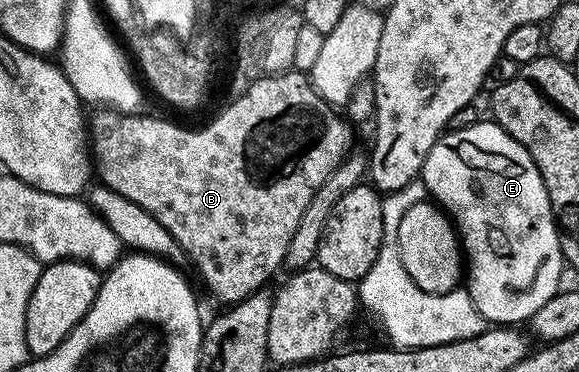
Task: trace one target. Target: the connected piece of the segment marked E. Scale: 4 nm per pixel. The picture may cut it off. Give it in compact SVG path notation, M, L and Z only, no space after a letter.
M479 121L467 129L449 131L442 134L437 144L431 149L431 153L427 153L427 161L423 165L419 179L422 184L425 182L426 189L433 194L430 195L432 202L447 212L449 218L453 221L453 226L457 228L463 248L463 259L467 264L467 283L469 279L467 290L471 301L474 302L475 309L485 320L493 325L521 325L528 321L536 311L543 309L543 305L547 305L547 301L551 301L551 297L557 294L562 286L561 267L563 268L563 260L561 257L561 242L557 236L557 220L553 217L553 206L547 197L543 177L539 173L535 161L531 161L527 149L523 149L523 145L519 145L519 141L512 139L499 124L492 121L486 121L486 123Z

